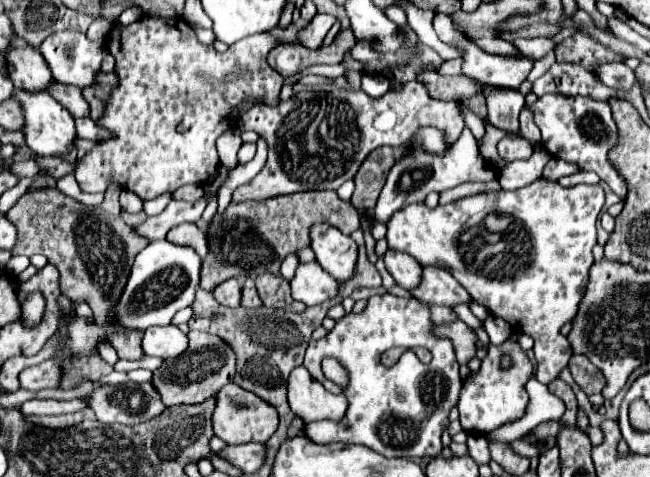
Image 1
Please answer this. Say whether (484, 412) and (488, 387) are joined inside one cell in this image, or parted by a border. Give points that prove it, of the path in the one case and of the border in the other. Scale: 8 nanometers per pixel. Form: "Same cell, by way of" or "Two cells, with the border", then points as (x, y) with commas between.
Same cell, by way of (487, 399)

